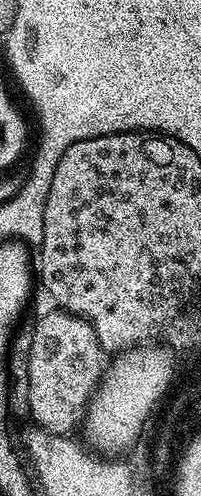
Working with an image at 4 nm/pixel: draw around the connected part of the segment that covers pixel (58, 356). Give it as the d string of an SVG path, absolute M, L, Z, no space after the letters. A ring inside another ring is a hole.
M52 308L49 314L35 319L34 342L30 347L30 412L31 421L50 433L71 435L72 429L81 425L88 409L88 401L96 393L97 385L106 368L106 352L100 347L94 328L85 318L69 310Z

